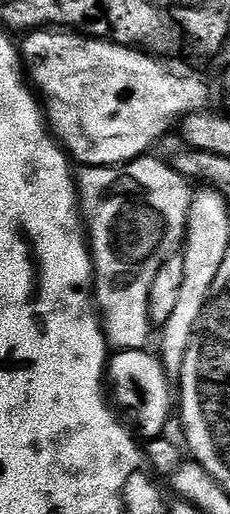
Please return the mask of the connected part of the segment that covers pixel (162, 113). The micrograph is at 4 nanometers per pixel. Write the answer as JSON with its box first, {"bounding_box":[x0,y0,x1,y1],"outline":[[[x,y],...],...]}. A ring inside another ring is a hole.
{"bounding_box":[21,28,212,167],"outline":[[[44,28],[32,30],[26,35],[27,38],[21,42],[21,53],[25,63],[26,73],[29,75],[29,82],[32,87],[41,95],[41,105],[47,115],[47,121],[54,137],[58,138],[63,149],[76,163],[84,167],[89,166],[122,166],[125,162],[132,162],[135,158],[142,158],[148,153],[147,150],[167,129],[174,127],[182,119],[184,114],[193,114],[197,110],[206,110],[212,105],[211,90],[203,83],[203,78],[191,66],[183,62],[163,61],[150,53],[139,48],[130,46],[119,46],[116,42],[108,42],[105,38],[93,38],[83,32],[76,32],[71,28]]]}

